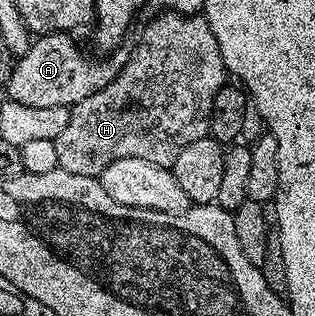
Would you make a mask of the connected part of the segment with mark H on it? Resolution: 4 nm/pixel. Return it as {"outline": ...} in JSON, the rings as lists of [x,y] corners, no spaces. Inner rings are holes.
{"outline":[[[172,16],[160,19],[147,31],[131,66],[114,76],[100,91],[70,108],[71,116],[65,129],[54,139],[58,170],[77,173],[81,177],[98,177],[110,163],[127,157],[141,157],[141,161],[171,167],[177,161],[177,153],[181,153],[185,145],[208,138],[213,97],[217,97],[228,79],[217,37],[211,39],[203,23],[198,20],[177,20]]]}

